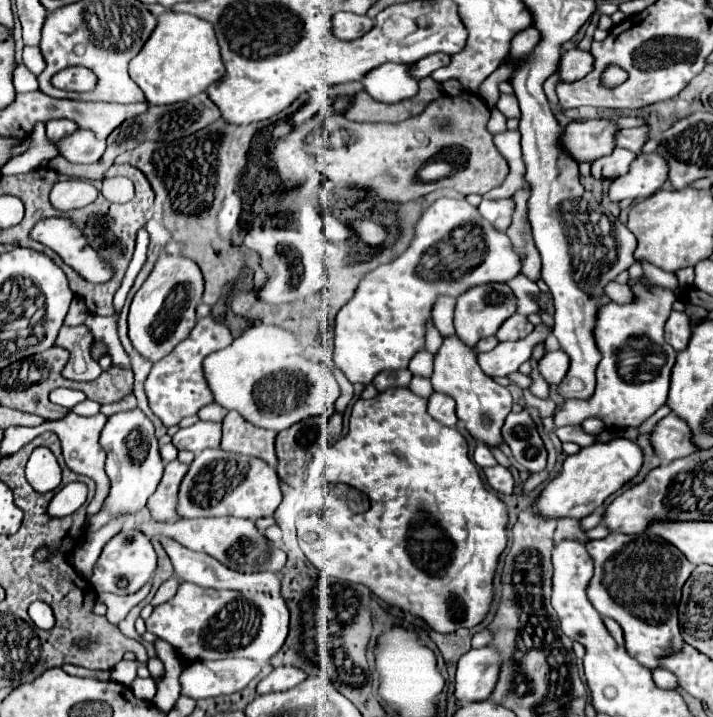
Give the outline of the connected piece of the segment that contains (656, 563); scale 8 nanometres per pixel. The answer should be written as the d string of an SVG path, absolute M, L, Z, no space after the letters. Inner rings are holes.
M612 533L586 543L594 559L594 577L588 599L604 617L612 617L624 629L626 651L644 667L658 669L660 659L678 653L684 645L678 627L678 603L682 585L694 565L672 543L650 535ZM674 649L674 651L672 651Z

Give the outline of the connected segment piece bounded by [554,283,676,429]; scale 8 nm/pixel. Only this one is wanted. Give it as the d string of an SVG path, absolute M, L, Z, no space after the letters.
M636 283L632 289L638 295L634 303L608 303L600 307L594 329L602 353L596 371L596 391L588 401L568 399L564 405L558 405L554 413L557 428L580 425L588 417L600 417L608 429L638 427L666 403L676 351L664 339L664 323L672 311L676 295L662 287L646 289L642 283Z

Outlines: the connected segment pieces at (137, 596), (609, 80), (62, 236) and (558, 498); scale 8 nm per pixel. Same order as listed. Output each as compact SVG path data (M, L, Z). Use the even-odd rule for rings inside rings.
M146 583L140 591L136 591L136 593L132 593L132 595L100 593L100 595L98 595L98 601L106 603L106 607L108 607L106 619L108 619L110 623L114 623L114 625L120 623L120 621L128 615L128 611L130 611L134 605L138 605L138 603L150 593L150 587L152 587L152 583Z
M610 65L610 67L602 73L602 83L604 83L606 87L616 87L616 85L620 85L622 81L626 81L626 71L622 71L622 69L616 67L616 65Z
M64 217L40 221L32 229L32 239L54 249L70 267L74 267L86 281L104 283L112 277L112 267L88 245L82 231Z
M624 437L584 447L576 455L570 455L564 461L564 469L554 481L546 485L534 511L546 519L560 519L560 517L582 519L590 515L594 509L598 509L608 499L608 495L620 491L622 485L634 479L642 463L644 463L644 453L640 445Z

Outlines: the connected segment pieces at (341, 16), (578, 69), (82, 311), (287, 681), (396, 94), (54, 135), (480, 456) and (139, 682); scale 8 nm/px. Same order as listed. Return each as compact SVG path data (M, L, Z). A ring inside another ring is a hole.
M336 13L334 15L334 35L342 41L354 41L368 33L374 27L374 19L354 13Z
M570 49L562 55L560 59L560 79L562 81L578 81L582 77L586 77L594 67L594 55L590 51L582 51L582 49Z
M74 299L72 305L70 305L70 311L66 313L66 319L64 319L64 325L68 327L76 327L76 325L82 325L88 317L88 309L84 303L80 303L80 299Z
M278 667L274 669L268 677L264 677L258 683L258 693L274 693L274 691L288 691L292 687L296 687L298 683L302 683L306 679L306 671L298 671L298 667Z
M386 63L372 69L362 79L368 95L376 101L398 103L416 95L416 81L408 73L408 65Z
M50 119L46 123L46 135L48 139L52 141L58 141L70 133L74 133L78 129L78 125L74 121L68 121L68 119Z
M478 445L476 447L476 451L474 451L474 463L478 465L478 467L492 467L492 465L496 465L496 459L494 459L494 455L492 455L492 451L486 447L486 445Z
M136 677L134 681L132 681L132 691L134 691L134 695L138 697L138 699L144 699L144 701L152 701L152 697L156 695L156 683L154 683L154 679L140 679L140 677Z

